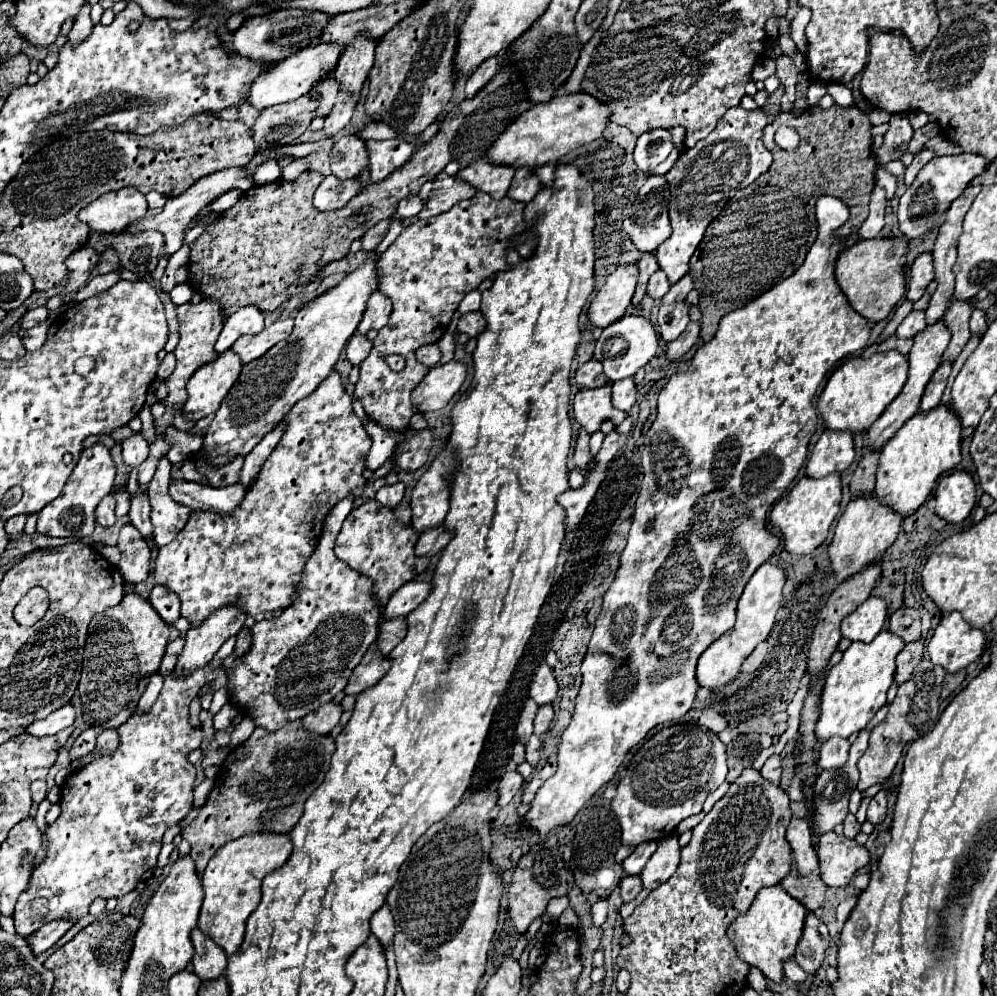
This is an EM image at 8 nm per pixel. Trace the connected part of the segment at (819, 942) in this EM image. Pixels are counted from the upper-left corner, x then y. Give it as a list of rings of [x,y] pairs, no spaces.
[[[808,913],[802,937],[800,937],[798,945],[796,945],[794,961],[806,973],[814,975],[816,969],[820,967],[822,959],[824,959],[824,951],[828,947],[828,941],[830,941],[830,935],[828,935],[828,929],[822,923],[822,919],[818,919],[814,913]]]

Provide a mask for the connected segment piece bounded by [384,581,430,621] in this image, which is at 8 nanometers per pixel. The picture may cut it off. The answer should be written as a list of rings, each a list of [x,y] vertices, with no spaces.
[[[416,581],[404,583],[388,599],[388,603],[384,607],[384,619],[390,621],[394,617],[408,615],[410,611],[414,611],[414,607],[418,607],[418,603],[422,603],[422,599],[426,599],[426,591],[430,591],[430,587],[426,587],[426,583],[416,583]]]

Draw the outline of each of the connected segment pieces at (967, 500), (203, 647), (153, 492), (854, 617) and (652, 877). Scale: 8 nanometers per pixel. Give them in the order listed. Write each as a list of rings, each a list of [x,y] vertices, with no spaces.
[[[954,471],[936,481],[936,515],[948,523],[962,523],[976,505],[976,485],[964,471]]]
[[[226,605],[214,611],[208,619],[204,619],[202,625],[190,627],[186,635],[186,645],[178,657],[176,669],[192,671],[196,667],[206,665],[220,649],[220,645],[242,629],[244,619],[246,615],[240,607]]]
[[[160,457],[156,473],[148,483],[148,497],[152,503],[150,519],[154,525],[154,543],[158,547],[170,543],[174,535],[186,525],[186,517],[190,515],[188,507],[174,503],[174,499],[170,499],[168,495],[170,469],[172,469],[172,463],[166,457]]]
[[[868,597],[854,613],[842,621],[842,637],[850,641],[872,641],[884,627],[886,603],[880,597]]]
[[[666,837],[658,843],[656,853],[650,857],[650,861],[646,863],[646,867],[640,873],[642,879],[642,887],[646,891],[656,889],[658,885],[662,885],[664,881],[668,881],[676,867],[680,863],[680,845],[678,845],[678,837]]]

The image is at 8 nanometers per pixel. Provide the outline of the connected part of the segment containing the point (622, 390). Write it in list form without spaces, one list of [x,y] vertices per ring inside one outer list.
[[[632,377],[612,383],[612,403],[620,411],[630,411],[630,407],[636,403],[636,385]]]

